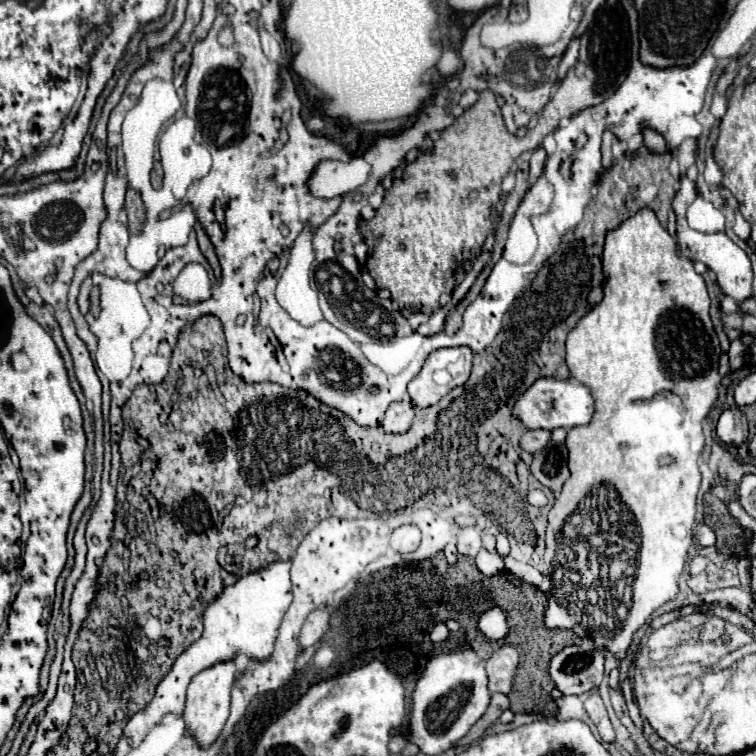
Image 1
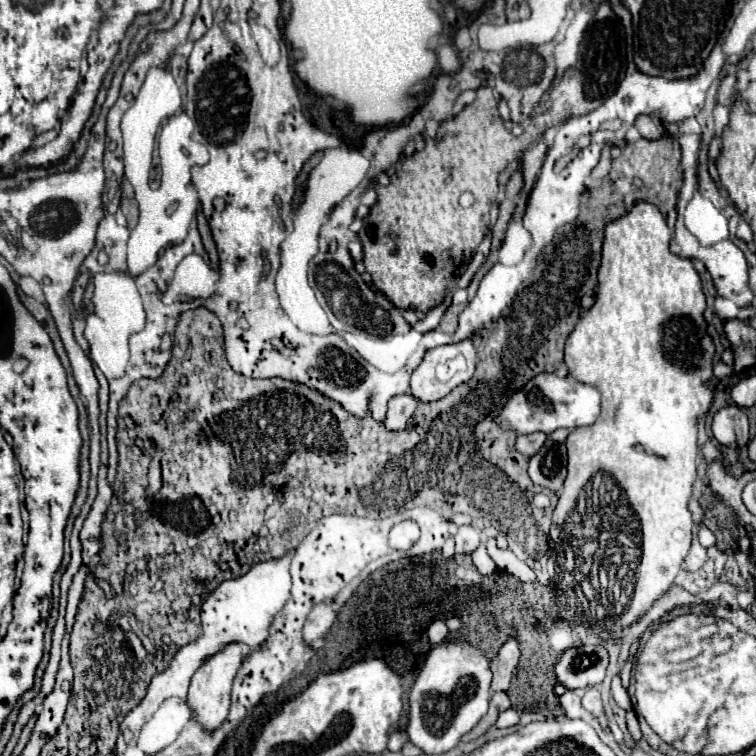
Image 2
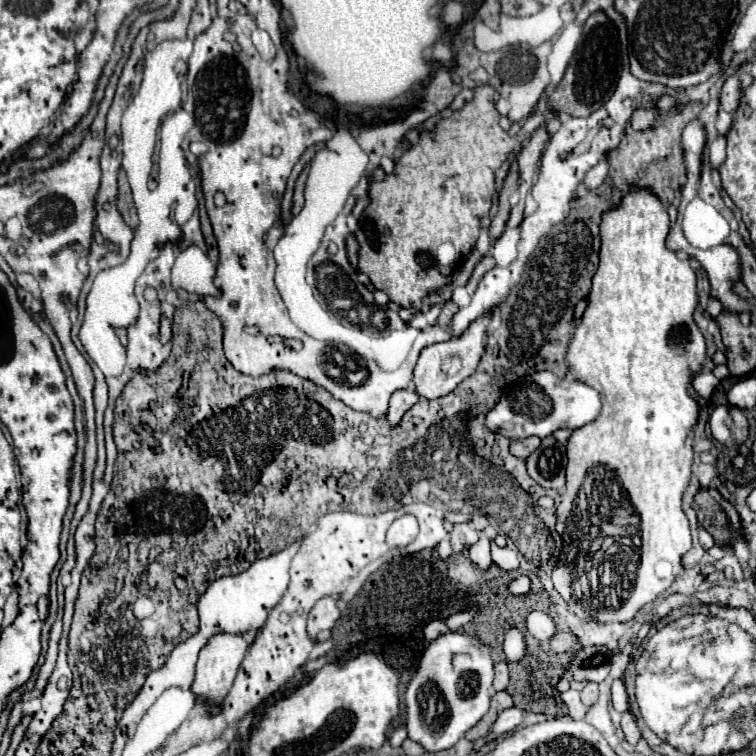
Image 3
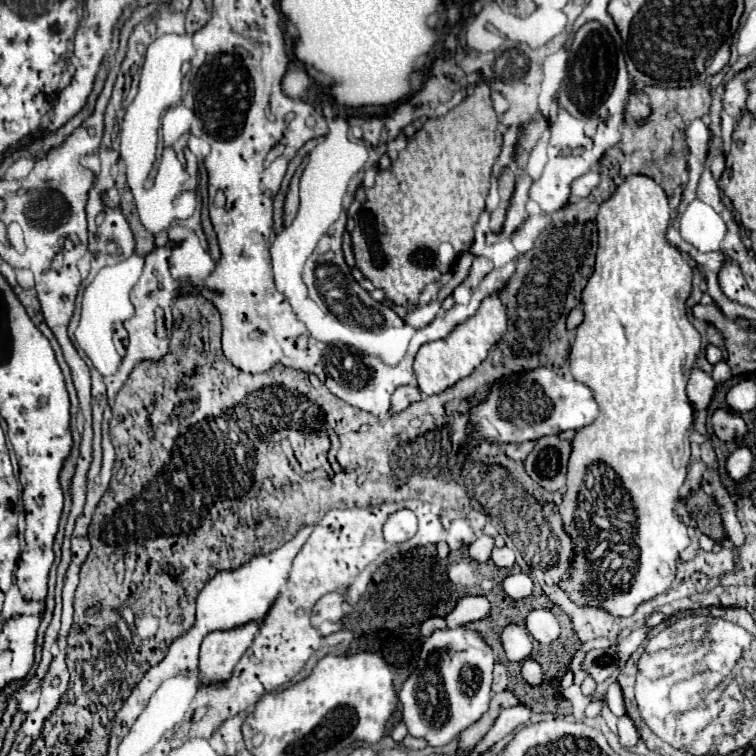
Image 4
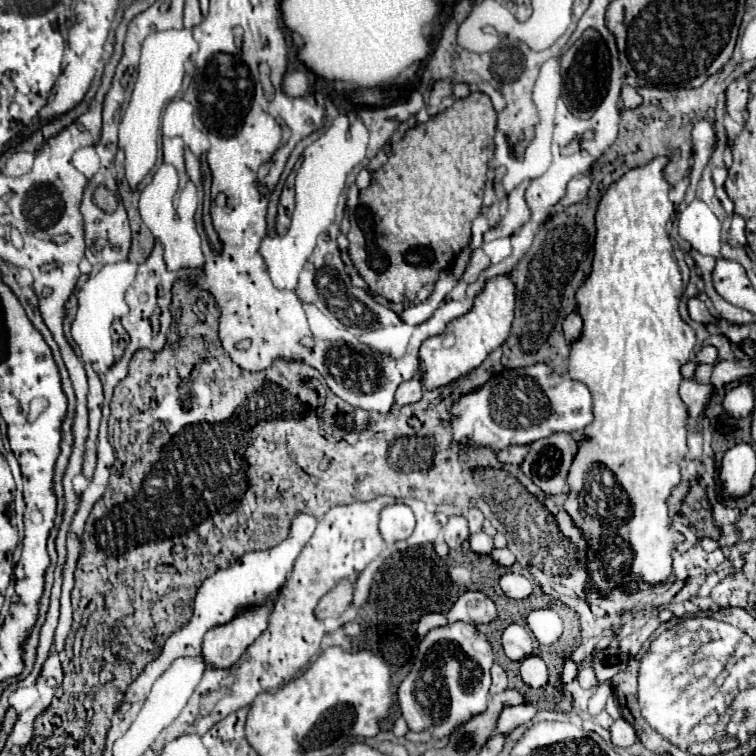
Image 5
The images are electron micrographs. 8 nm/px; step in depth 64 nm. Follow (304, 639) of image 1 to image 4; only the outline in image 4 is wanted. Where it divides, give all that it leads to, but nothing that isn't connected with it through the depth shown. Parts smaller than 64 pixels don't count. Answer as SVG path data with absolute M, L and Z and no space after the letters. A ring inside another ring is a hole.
M330 592L326 596L322 596L316 606L312 608L312 616L310 616L310 622L314 628L318 628L322 622L330 620L330 622L336 622L344 616L344 594L336 594L336 592Z

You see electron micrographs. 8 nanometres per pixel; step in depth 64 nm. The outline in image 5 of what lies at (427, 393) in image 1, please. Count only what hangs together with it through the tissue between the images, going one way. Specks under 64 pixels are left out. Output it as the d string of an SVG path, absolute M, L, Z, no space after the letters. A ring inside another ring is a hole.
M496 276L492 280L486 282L484 292L480 292L480 296L474 300L474 308L452 320L446 326L446 332L442 336L434 336L428 338L422 346L420 346L420 380L424 384L426 390L436 390L442 388L454 380L458 380L460 376L470 374L474 368L478 368L486 356L496 350L510 332L510 324L514 318L514 280L512 276Z

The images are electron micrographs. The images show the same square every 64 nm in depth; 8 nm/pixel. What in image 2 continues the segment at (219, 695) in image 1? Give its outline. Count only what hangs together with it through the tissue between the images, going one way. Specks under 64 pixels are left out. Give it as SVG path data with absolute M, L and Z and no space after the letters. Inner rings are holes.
M228 644L224 650L220 650L212 658L208 658L196 670L196 674L192 676L190 690L188 690L188 706L192 710L194 720L206 732L214 732L226 720L226 716L228 716L228 710L230 710L230 690L232 690L232 682L234 682L234 676L238 672L240 664L242 664L240 644Z

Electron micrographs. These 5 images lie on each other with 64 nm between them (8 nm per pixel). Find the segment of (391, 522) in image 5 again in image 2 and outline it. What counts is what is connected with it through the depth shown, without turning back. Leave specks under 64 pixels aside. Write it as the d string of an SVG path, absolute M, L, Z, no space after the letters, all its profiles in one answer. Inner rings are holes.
M406 520L406 522L400 522L400 524L396 524L392 528L392 532L390 532L390 546L394 550L406 552L406 550L410 550L416 544L418 538L420 538L418 524L412 522L412 520Z

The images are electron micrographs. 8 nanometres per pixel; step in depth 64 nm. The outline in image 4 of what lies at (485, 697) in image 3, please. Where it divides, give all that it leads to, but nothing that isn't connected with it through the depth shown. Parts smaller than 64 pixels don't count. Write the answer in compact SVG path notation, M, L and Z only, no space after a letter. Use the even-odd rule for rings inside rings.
M454 628L454 630L436 630L422 646L416 670L410 674L410 678L404 682L398 698L402 702L402 716L404 724L408 726L410 736L424 738L428 746L446 746L454 738L460 736L460 732L468 726L472 726L480 716L488 710L490 698L492 698L492 668L494 668L494 656L492 648L484 642L484 638L466 628Z

